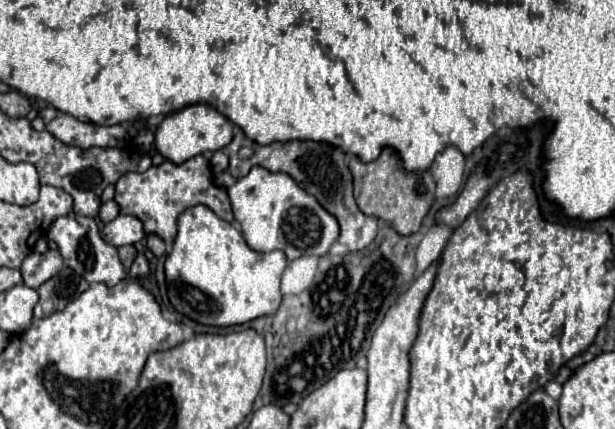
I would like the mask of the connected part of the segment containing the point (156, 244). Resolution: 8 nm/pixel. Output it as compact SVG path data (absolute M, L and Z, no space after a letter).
M147 234L147 246L155 256L163 256L165 254L165 242L157 234Z

